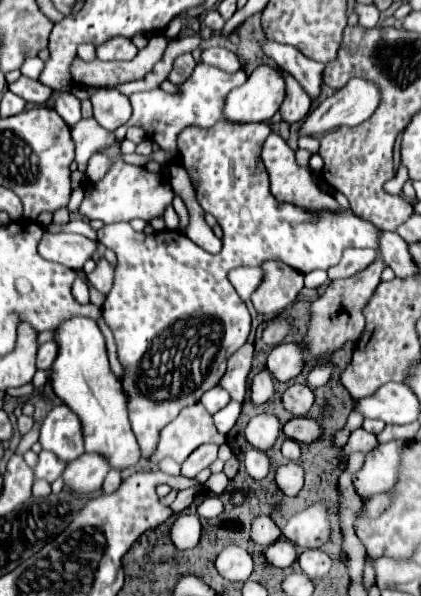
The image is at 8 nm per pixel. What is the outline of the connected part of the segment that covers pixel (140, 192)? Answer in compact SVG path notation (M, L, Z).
M116 146L104 150L106 154L114 156L114 164L110 168L110 172L100 180L100 182L86 182L84 190L86 190L86 198L80 206L80 212L88 218L88 220L102 220L104 224L114 224L114 222L130 222L134 218L142 218L146 222L154 220L154 218L162 218L166 206L172 204L174 200L174 192L170 186L170 180L166 174L162 172L148 172L142 166L132 166L126 164L118 158L120 150Z

